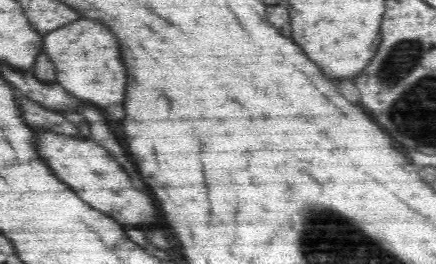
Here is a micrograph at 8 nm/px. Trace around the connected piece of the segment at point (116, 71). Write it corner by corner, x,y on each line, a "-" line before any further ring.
78,20
50,32
44,38
43,46
56,67
57,83
72,96
102,108
112,104
122,106
126,94
126,68
120,60
118,40
114,40
114,34
108,28
94,20

